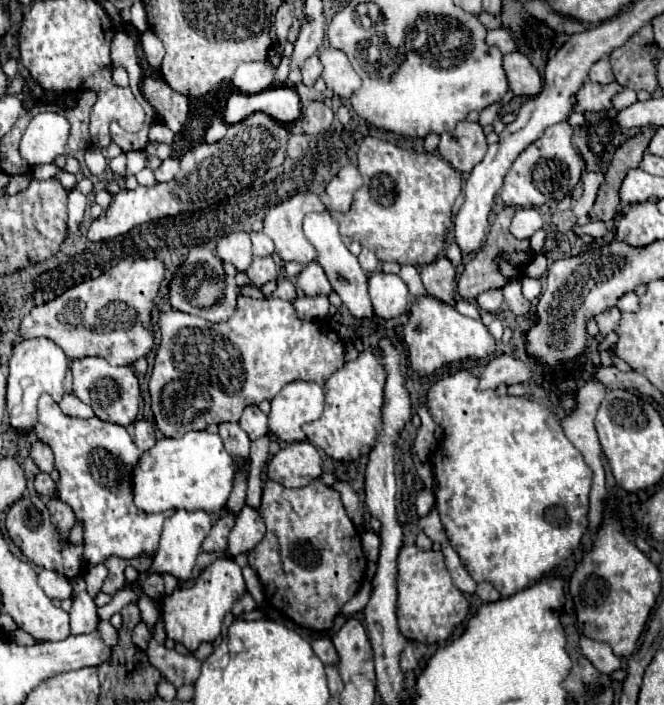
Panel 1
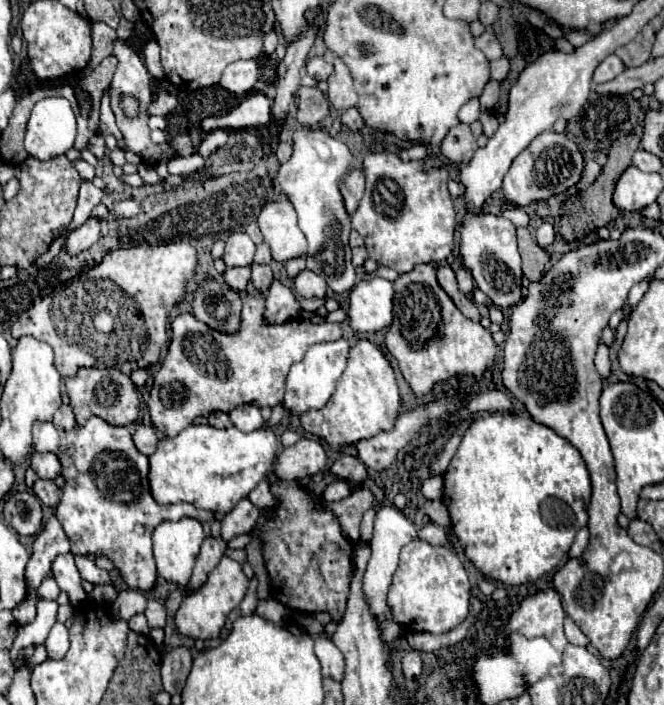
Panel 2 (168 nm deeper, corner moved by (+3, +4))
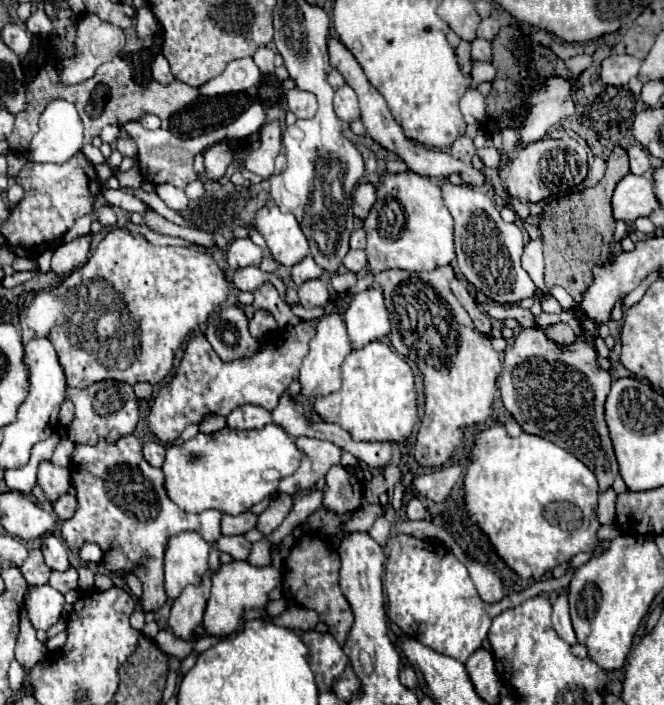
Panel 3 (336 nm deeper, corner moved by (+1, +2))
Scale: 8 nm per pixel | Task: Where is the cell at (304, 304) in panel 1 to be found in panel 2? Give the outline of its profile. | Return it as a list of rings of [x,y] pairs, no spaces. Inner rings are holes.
[[[273,280],[265,296],[265,322],[281,324],[281,322],[287,322],[299,316],[299,312],[301,308],[299,308],[295,294],[279,280]]]

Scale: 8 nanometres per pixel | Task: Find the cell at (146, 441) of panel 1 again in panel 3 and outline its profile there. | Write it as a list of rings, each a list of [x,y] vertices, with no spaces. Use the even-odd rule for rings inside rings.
[[[145,442],[143,444],[143,456],[151,466],[161,468],[161,464],[165,460],[165,446],[159,442]]]

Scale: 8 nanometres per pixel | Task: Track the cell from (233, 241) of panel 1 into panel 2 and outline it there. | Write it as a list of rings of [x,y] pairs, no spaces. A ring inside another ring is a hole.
[[[233,232],[227,238],[223,260],[227,266],[251,266],[255,254],[255,244],[245,232]]]

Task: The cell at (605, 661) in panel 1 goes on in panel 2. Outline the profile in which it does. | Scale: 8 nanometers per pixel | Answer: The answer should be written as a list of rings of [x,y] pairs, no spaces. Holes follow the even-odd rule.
[[[565,616],[565,636],[575,646],[587,646],[589,644],[589,638],[575,626],[575,622],[569,616]]]

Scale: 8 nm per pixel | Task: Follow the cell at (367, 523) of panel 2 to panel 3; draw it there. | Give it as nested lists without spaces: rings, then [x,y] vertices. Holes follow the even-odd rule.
[[[383,516],[377,518],[375,524],[373,524],[373,528],[369,530],[369,536],[371,536],[377,544],[381,544],[381,546],[385,546],[385,542],[389,540],[389,534],[391,534],[391,524],[389,524]]]

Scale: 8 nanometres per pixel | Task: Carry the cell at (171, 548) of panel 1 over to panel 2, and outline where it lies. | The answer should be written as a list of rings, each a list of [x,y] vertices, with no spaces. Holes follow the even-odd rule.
[[[195,518],[161,522],[153,532],[153,554],[159,576],[177,586],[185,586],[203,540],[203,526]]]

